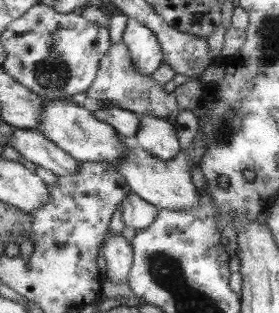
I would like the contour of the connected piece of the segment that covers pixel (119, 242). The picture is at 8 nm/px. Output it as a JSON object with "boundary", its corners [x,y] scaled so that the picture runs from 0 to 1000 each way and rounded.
{"boundary":[[[437,751],[380,760],[366,783],[362,815],[384,837],[373,888],[401,901],[441,904],[462,895],[480,847],[480,792],[470,770]]]}

